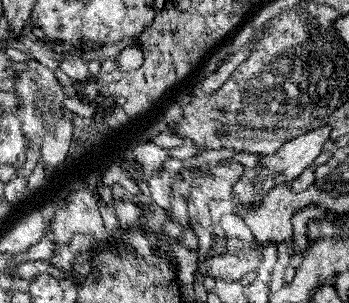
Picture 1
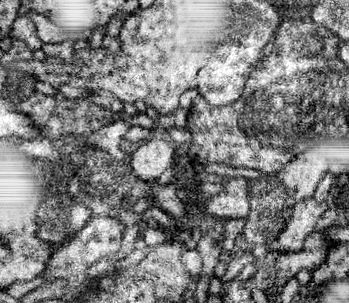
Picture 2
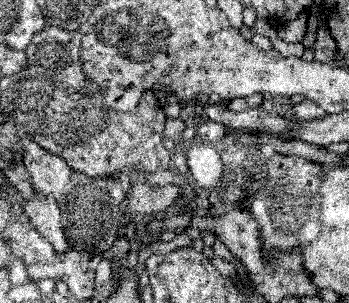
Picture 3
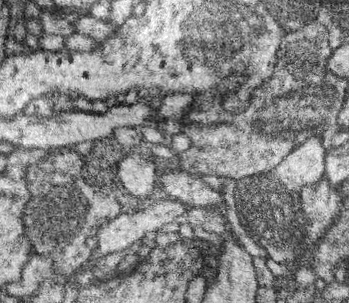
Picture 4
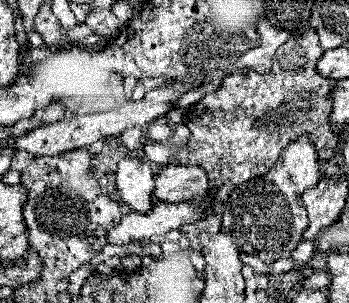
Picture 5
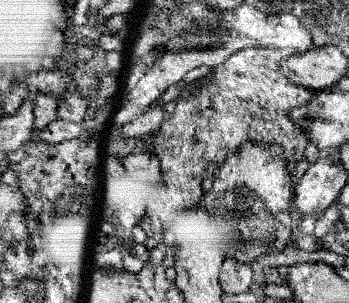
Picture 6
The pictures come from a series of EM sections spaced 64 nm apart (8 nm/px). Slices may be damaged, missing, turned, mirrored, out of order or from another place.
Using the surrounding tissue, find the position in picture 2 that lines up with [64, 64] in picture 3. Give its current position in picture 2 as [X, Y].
[290, 58]

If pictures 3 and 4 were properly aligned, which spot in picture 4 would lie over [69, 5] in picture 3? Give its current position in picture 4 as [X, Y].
[288, 2]

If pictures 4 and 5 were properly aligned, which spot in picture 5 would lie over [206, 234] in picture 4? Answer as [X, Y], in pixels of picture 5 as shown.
[202, 245]

